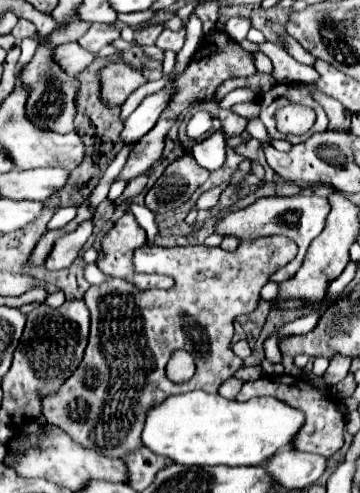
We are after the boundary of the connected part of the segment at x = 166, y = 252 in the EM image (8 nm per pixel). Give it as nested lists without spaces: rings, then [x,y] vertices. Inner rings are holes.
[[[268,236],[268,238],[258,238],[256,242],[240,242],[238,250],[236,252],[224,252],[222,248],[206,248],[206,246],[172,246],[172,248],[164,248],[164,246],[156,246],[156,244],[144,244],[140,248],[134,250],[134,272],[156,272],[156,274],[166,274],[166,276],[172,276],[176,280],[174,288],[172,290],[138,290],[132,282],[126,282],[122,278],[108,278],[104,284],[100,286],[90,286],[90,290],[84,294],[84,302],[86,306],[90,308],[90,314],[92,314],[92,328],[90,328],[90,342],[86,346],[86,352],[84,352],[84,358],[80,362],[80,366],[76,368],[76,372],[52,394],[46,394],[42,398],[42,414],[46,418],[48,424],[56,424],[60,426],[62,430],[66,430],[76,442],[80,442],[82,446],[86,448],[92,448],[100,454],[106,454],[106,456],[114,456],[114,458],[122,458],[124,454],[136,450],[142,446],[140,442],[140,430],[144,428],[144,418],[146,418],[146,410],[148,406],[154,406],[156,402],[162,402],[164,398],[168,398],[168,394],[180,394],[180,392],[190,392],[190,390],[204,390],[204,392],[216,392],[218,386],[226,380],[226,378],[232,378],[232,374],[242,366],[242,360],[232,352],[230,344],[232,344],[232,336],[234,336],[234,328],[232,328],[232,322],[238,315],[249,314],[254,311],[259,305],[260,291],[262,287],[268,283],[270,274],[274,274],[280,266],[288,264],[298,252],[298,246],[296,242],[292,242],[290,238],[284,238],[284,236]],[[174,348],[184,348],[184,350],[190,350],[190,352],[196,352],[198,354],[198,370],[196,374],[192,376],[192,380],[188,382],[182,382],[182,384],[174,384],[166,378],[164,374],[164,368],[166,368],[166,362],[168,358],[172,356],[172,350]]]

